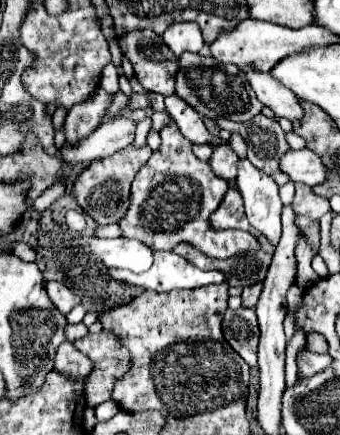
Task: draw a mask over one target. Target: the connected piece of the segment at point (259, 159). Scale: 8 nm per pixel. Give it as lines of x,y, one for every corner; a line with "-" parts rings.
260,113
244,123
234,123
230,119
216,119
216,123
226,131
242,135
248,145
248,159
254,167
270,175
280,187
290,181
288,175
282,173
278,167
280,157
290,149
290,145
286,143
284,131
280,129
276,119
270,119

